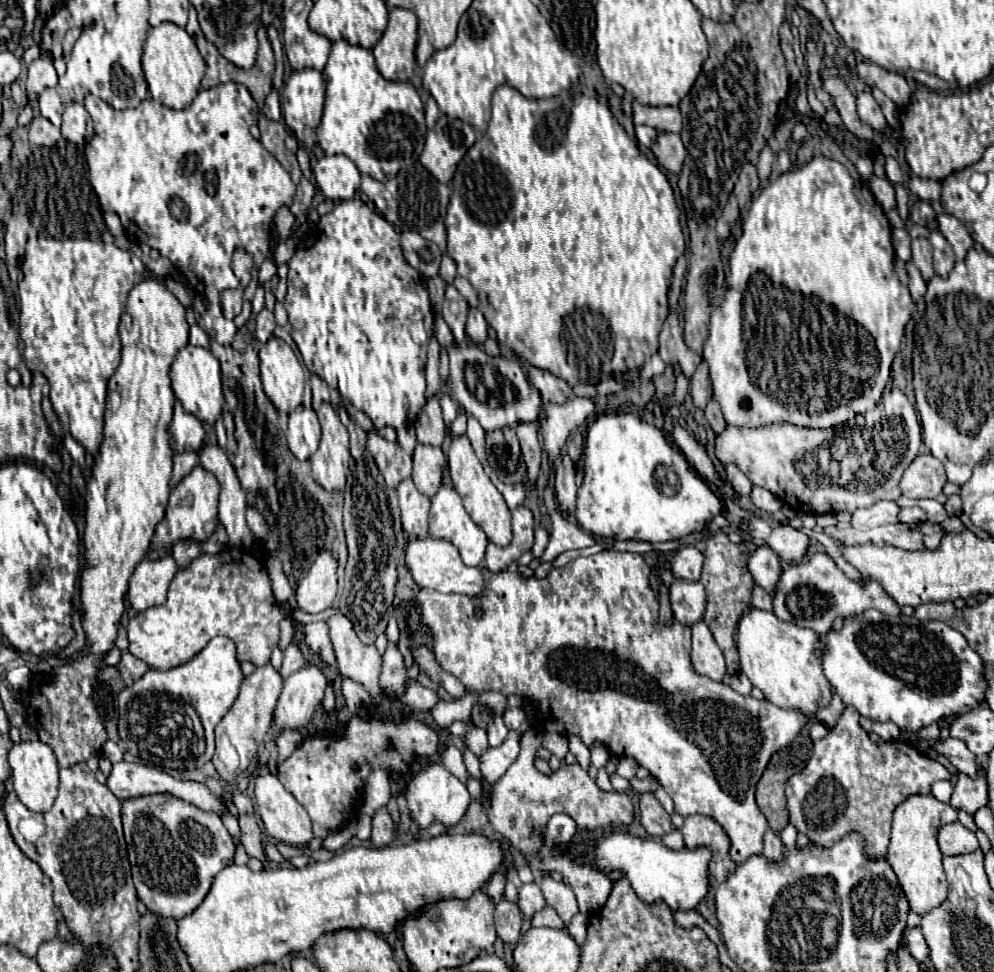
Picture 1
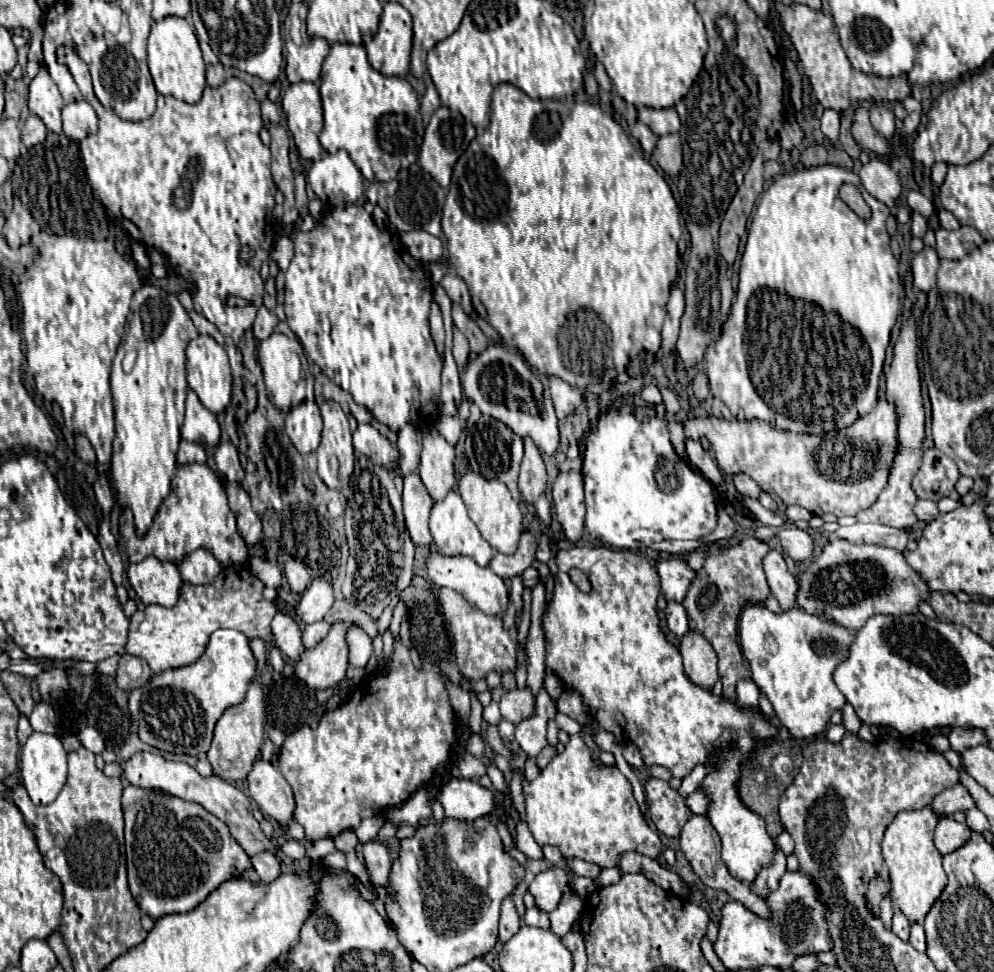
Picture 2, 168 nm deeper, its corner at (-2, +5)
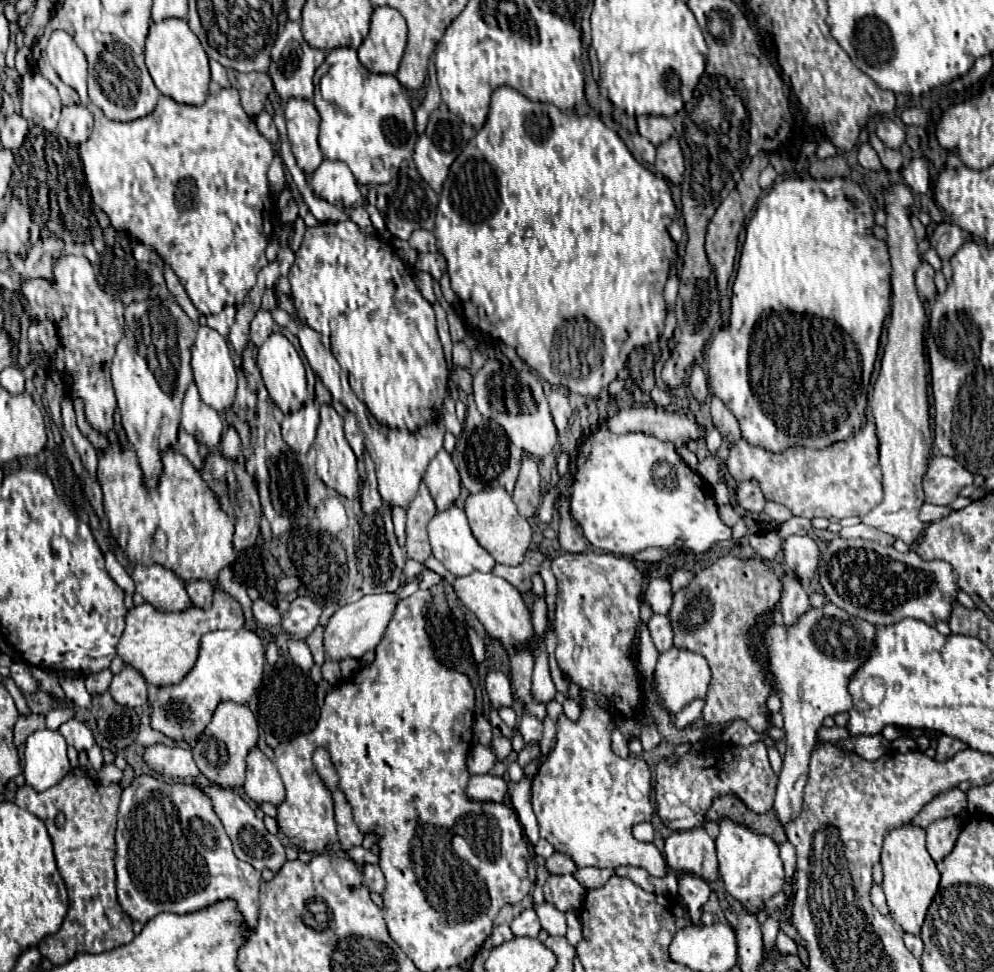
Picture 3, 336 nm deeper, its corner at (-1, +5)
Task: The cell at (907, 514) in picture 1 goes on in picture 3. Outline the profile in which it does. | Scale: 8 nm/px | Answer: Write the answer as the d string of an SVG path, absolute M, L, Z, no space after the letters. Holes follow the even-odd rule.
M923 504L921 512L919 512L919 520L921 522L935 522L941 520L943 516L947 516L951 512L949 506L937 506L937 504Z

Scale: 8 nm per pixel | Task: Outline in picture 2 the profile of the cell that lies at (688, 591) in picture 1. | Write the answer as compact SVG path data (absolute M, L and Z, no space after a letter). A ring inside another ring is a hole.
M668 602L668 606L666 606L666 624L668 624L670 632L676 636L676 640L680 640L688 632L688 616L686 616L682 604Z

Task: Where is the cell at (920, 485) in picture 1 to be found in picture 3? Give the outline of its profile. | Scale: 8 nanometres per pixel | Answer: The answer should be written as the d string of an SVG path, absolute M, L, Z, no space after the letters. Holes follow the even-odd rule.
M933 456L923 476L925 502L947 506L957 498L959 490L969 484L973 484L973 474L967 472L955 458Z

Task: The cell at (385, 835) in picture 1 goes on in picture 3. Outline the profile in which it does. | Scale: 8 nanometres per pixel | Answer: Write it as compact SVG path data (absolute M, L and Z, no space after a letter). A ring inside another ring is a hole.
M365 864L363 876L365 876L365 884L367 884L369 890L383 892L383 888L385 888L385 876L383 876L379 864Z

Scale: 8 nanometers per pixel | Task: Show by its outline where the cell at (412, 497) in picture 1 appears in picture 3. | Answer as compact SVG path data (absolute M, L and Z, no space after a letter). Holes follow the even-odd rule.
M425 484L419 486L417 496L407 508L407 558L423 562L431 556L431 546L427 538L427 522L435 516L435 502Z

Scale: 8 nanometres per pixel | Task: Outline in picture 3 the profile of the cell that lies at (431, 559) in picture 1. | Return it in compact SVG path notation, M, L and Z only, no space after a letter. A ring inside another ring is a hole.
M471 572L469 576L459 576L453 582L453 590L459 596L459 600L471 610L487 634L497 638L505 648L513 648L513 644L527 642L533 636L533 626L531 626L531 614L523 602L523 596L513 588L507 580L487 572Z

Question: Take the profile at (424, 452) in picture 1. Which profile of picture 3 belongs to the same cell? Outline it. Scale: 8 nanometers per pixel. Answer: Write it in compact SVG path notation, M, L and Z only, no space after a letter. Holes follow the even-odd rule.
M441 450L427 466L427 472L423 476L423 482L427 484L437 510L445 510L449 504L453 504L461 490L461 480L455 464L451 462L451 456Z

